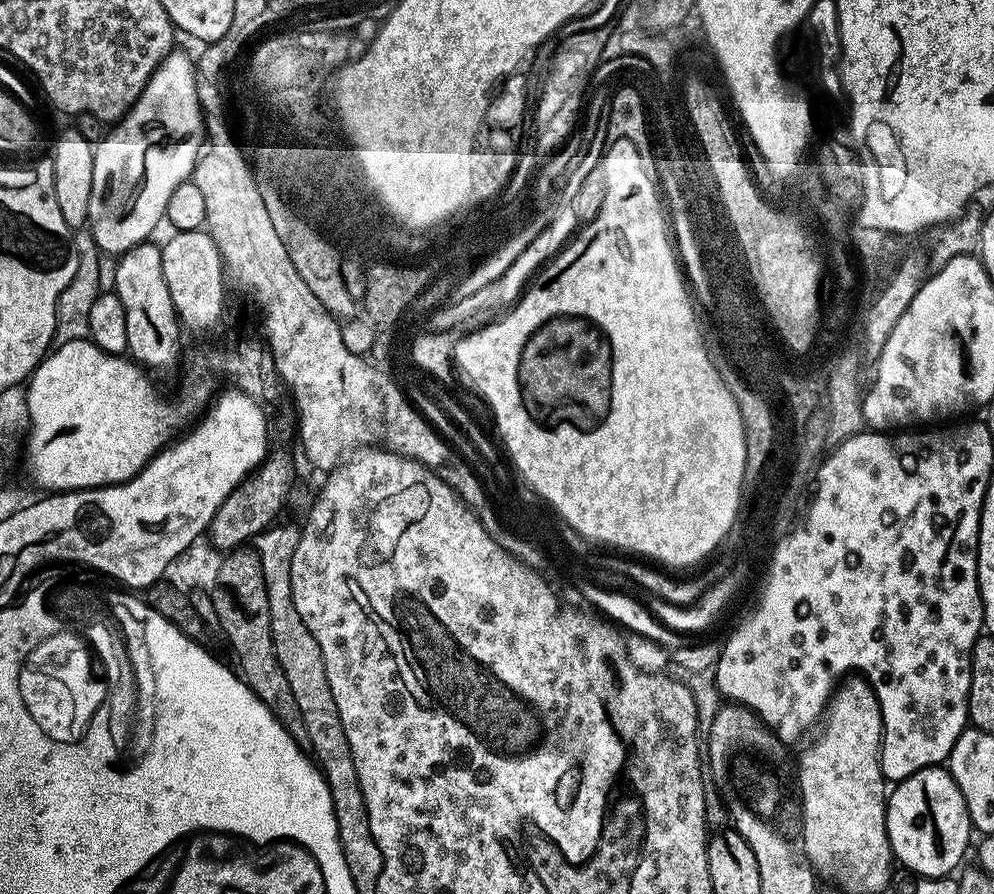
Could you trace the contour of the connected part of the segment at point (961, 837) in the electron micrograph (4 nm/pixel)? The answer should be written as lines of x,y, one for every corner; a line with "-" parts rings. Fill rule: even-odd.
944,766
918,770
893,788
896,789
893,792
891,789
886,796
886,830
893,857
910,871
917,872
917,877
951,877
961,867
960,859
968,848
968,839
974,836
962,790
958,790

